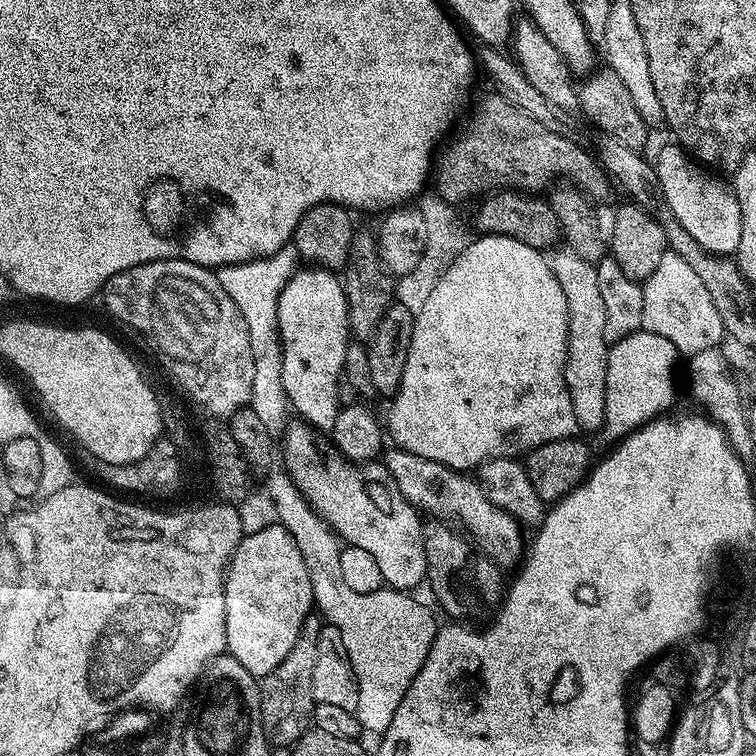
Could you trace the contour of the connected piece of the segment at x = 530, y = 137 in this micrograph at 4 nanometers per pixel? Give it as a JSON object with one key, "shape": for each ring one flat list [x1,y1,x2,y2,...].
{"shape":[[495,94,487,95,477,102,476,113,469,118,468,125,445,148,443,145,442,151,435,157,435,195,456,206,460,204,459,200,464,200,467,196,477,195,476,197,479,197,481,195,481,193,479,194,480,188,484,191,484,194,491,194,497,190,515,190,529,194,540,194,540,191,543,193,549,185,561,178,571,182,593,201,599,202,607,194,610,180,604,169,597,164,591,153,589,155,584,149,576,148,575,142,569,137,570,135,548,130,537,119,518,109,517,106,511,105,505,98]]}

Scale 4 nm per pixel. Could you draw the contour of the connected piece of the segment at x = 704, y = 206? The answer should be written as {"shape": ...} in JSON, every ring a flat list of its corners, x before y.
{"shape":[[679,143,659,148,653,168,667,211,709,255,733,255,741,237,741,207,731,185,708,173]]}

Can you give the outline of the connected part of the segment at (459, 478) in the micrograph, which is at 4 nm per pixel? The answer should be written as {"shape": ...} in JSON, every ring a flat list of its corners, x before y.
{"shape":[[395,446,383,453,382,462,390,470,398,490,402,490,402,498,406,498,413,508,424,514,429,512,427,515,432,518,448,518,453,512,464,523,463,531,473,541,484,540,483,555,494,564,507,570,515,569,521,563,526,552,525,529,514,517,506,514,506,510,494,506,483,487,473,477,473,481,468,477,471,475,433,460,418,458,418,454,410,454,405,448]]}

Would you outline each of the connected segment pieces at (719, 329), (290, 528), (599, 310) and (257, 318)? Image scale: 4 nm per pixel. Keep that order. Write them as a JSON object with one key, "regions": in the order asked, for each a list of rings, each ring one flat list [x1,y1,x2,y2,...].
{"regions":[[[671,250,666,251,666,253,664,253,664,257,662,257,661,259,661,264,658,266,656,270,654,270,652,274,650,274,647,280,643,281,642,287,644,289,643,327,653,332,654,334,660,334,662,337,668,338,670,342,674,344,674,346,677,348,680,354,683,354,685,357,689,358,698,354,700,351,710,351,712,349,715,349,717,345,720,344,718,343,719,340,725,339,726,335,723,330,722,321,720,318,718,318,717,307,715,307,710,300,710,291,706,290,706,287,703,286,701,279,698,278,698,275,694,274,694,271,692,271,692,269,690,268,689,263,684,262,682,258,678,256,678,254,672,252]],[[287,470,270,472,266,496,269,501,272,499,272,508,276,511,275,519,290,534,290,538,294,538,298,550,302,550,302,562,306,562,306,570,310,574,312,599,319,615,327,623,335,626,346,646,346,654,350,658,358,682,358,706,355,714,361,729,365,733,383,734,398,710,398,702,402,702,406,690,410,690,410,682,414,682,418,670,422,670,426,662,428,651,438,631,438,623,436,624,435,618,432,617,431,610,422,601,415,600,412,597,415,595,407,591,385,586,374,590,374,594,357,594,355,590,350,590,350,586,340,581,338,558,341,541,332,531,332,527,312,509,310,502,298,490]],[[567,248,551,257,552,272,558,279,567,304,568,353,566,354,566,390,570,394,570,406,574,406,574,418,583,428,603,429,606,418,606,366,610,345,606,342,606,306,598,289,595,265,579,258]],[[289,242,261,260,251,260,241,264,227,264,216,272,218,282,226,294,242,310,246,318,246,330,250,330,250,346,254,354,254,390,252,391,251,408,262,418,266,428,273,434,283,433,286,421,290,416,288,395,282,382,282,345,278,330,278,298,290,282,292,275,298,271,296,245]]]}

